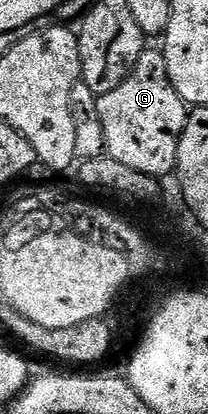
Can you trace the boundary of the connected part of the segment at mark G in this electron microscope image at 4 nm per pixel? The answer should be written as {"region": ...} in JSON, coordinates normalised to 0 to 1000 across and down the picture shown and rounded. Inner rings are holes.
{"region":[[[697,116],[615,188],[567,200],[548,220],[476,227],[462,246],[471,287],[490,287],[490,316],[510,326],[514,377],[755,432],[841,411],[865,319],[894,307],[913,263],[856,220],[837,220],[798,171],[798,143],[764,116]]]}

